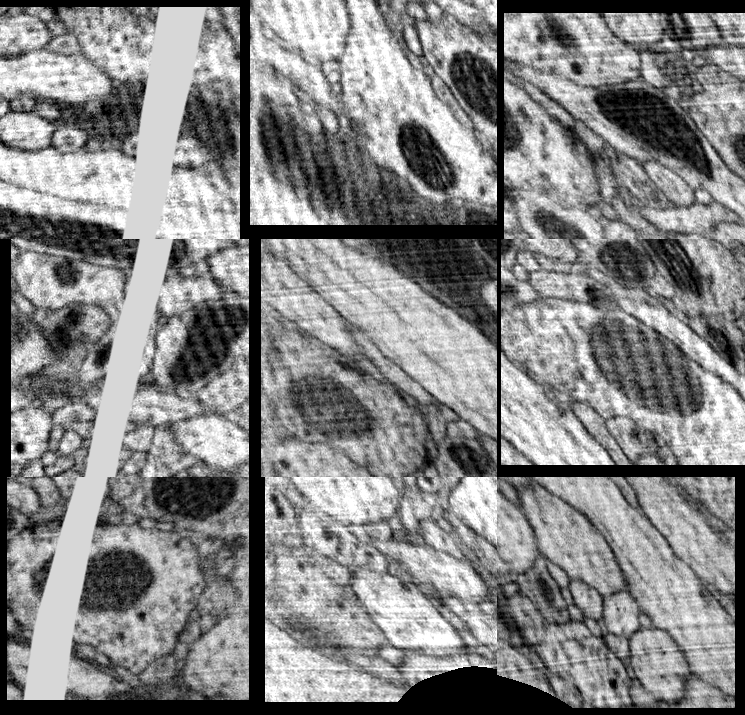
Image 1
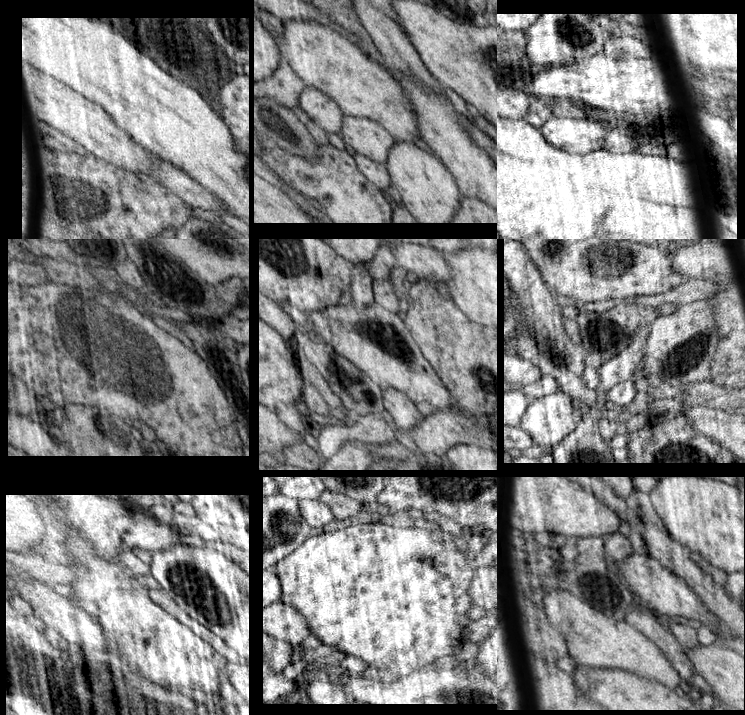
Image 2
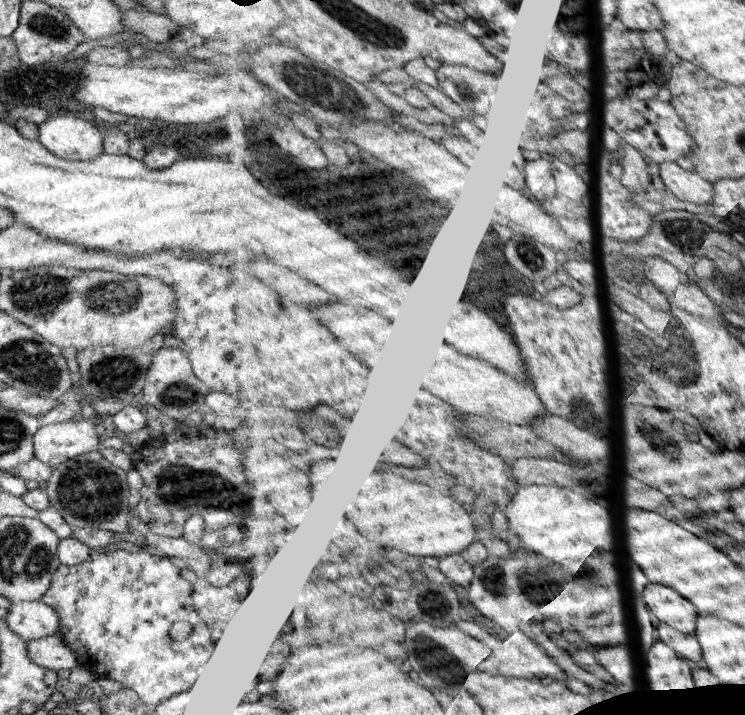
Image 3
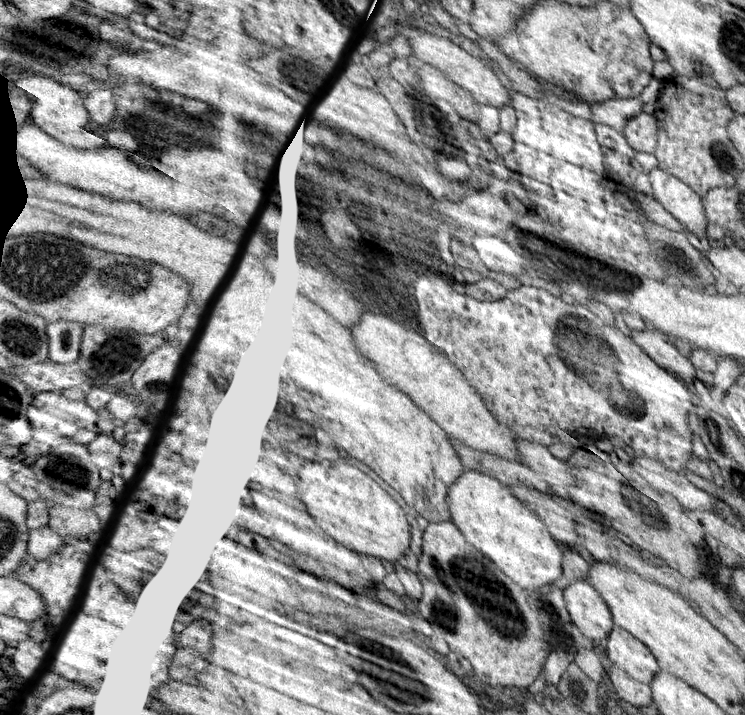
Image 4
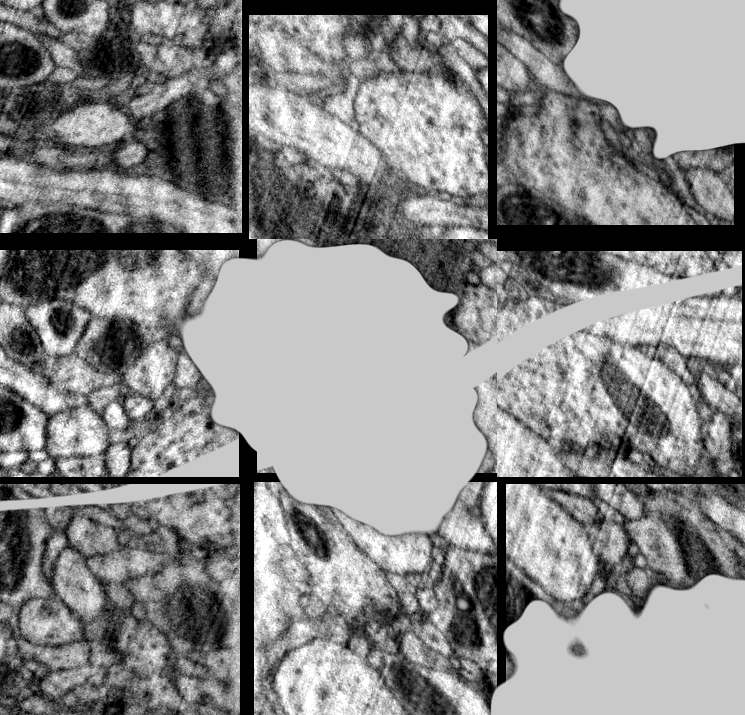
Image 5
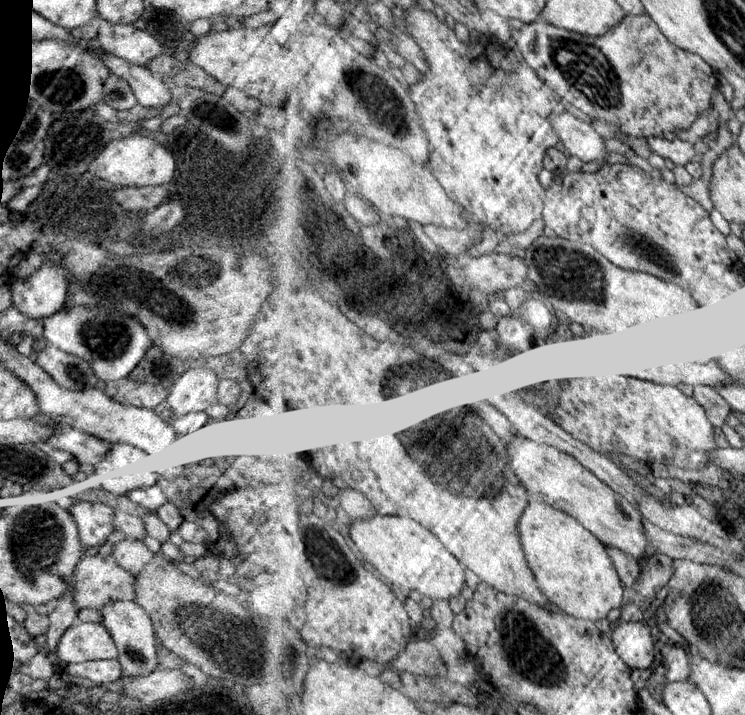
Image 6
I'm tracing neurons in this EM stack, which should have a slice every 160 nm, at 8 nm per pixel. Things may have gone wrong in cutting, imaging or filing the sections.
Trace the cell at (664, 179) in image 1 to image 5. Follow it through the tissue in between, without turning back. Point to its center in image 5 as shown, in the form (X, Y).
(711, 191)

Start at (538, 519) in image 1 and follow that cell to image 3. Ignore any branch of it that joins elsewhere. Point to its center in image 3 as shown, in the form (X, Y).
(673, 555)

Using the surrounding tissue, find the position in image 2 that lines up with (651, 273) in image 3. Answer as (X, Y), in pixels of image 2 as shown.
(130, 252)

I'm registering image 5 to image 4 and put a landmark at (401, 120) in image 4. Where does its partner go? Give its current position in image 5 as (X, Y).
(420, 128)

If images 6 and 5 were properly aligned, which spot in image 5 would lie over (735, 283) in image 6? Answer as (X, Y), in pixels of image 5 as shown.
(699, 265)

